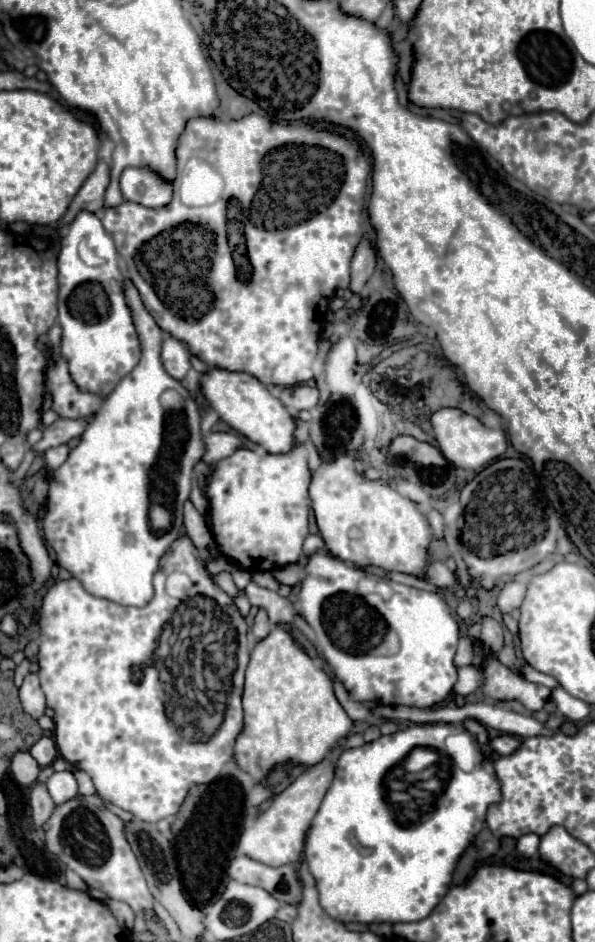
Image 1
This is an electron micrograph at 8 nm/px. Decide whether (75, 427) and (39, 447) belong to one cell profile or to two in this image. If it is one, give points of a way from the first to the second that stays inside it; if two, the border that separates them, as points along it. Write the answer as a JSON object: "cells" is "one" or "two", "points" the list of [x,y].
{"cells":"one","points":[[57,440]]}

